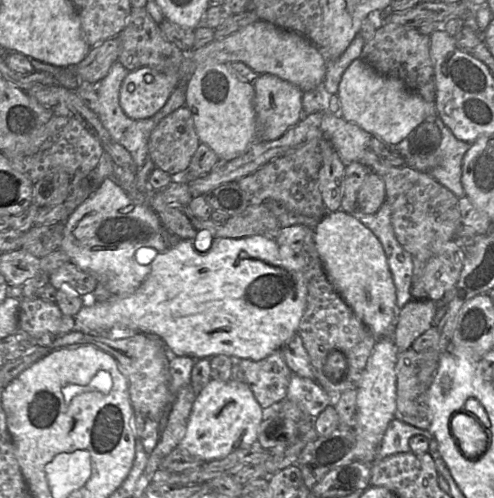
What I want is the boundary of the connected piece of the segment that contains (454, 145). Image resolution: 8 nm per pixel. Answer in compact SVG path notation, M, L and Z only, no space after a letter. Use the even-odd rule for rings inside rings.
M438 114L435 123L441 133L441 142L438 147L433 151L417 151L406 156L406 166L429 173L461 198L466 195L461 181L462 163L472 143L457 139Z

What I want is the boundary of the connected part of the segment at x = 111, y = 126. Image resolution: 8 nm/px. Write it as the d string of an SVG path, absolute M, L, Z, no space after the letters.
M116 61L108 74L100 81L99 91L98 91L98 109L95 112L103 126L110 133L112 138L121 144L133 157L137 169L141 168L146 160L148 154L148 144L149 138L154 130L154 128L159 124L159 122L165 118L167 115L177 110L178 108L185 105L186 100L186 89L187 83L182 83L177 86L165 105L152 117L140 120L134 120L129 118L123 111L120 105L120 89L123 83L123 80L129 73L129 70L123 66L119 61Z

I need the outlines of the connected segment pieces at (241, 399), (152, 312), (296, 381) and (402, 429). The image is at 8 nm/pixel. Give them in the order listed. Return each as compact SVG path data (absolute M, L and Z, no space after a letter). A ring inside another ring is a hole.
M211 379L197 393L178 447L205 462L221 459L235 450L250 447L257 440L262 420L263 409L246 382Z
M255 235L244 238L219 238L213 236L213 246L207 252L199 252L195 249L193 241L179 240L166 251L159 253L154 248L143 247L135 254L137 264L145 266L151 263L150 272L145 277L137 290L127 296L112 296L104 302L96 302L89 306L83 306L74 316L75 330L90 335L106 334L110 330L129 330L148 335L156 335L163 340L172 355L178 357L190 357L193 359L210 359L216 355L226 355L231 358L250 359L252 361L262 360L274 351L280 349L293 335L299 332L300 320L306 308L307 286L304 272L304 259L288 253L281 248L276 240L264 236Z
M292 374L287 398L296 402L309 416L317 417L335 401L335 396L325 391L315 380Z
M393 419L385 432L382 443L377 451L377 460L397 453L407 453L410 450L409 440L416 435L422 435L430 440L434 439L428 430L416 428L410 424Z

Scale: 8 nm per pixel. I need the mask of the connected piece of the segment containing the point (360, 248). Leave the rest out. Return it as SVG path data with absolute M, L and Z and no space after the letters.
M341 209L327 213L314 232L316 250L336 291L375 337L393 338L399 308L395 283L380 240L353 214Z

